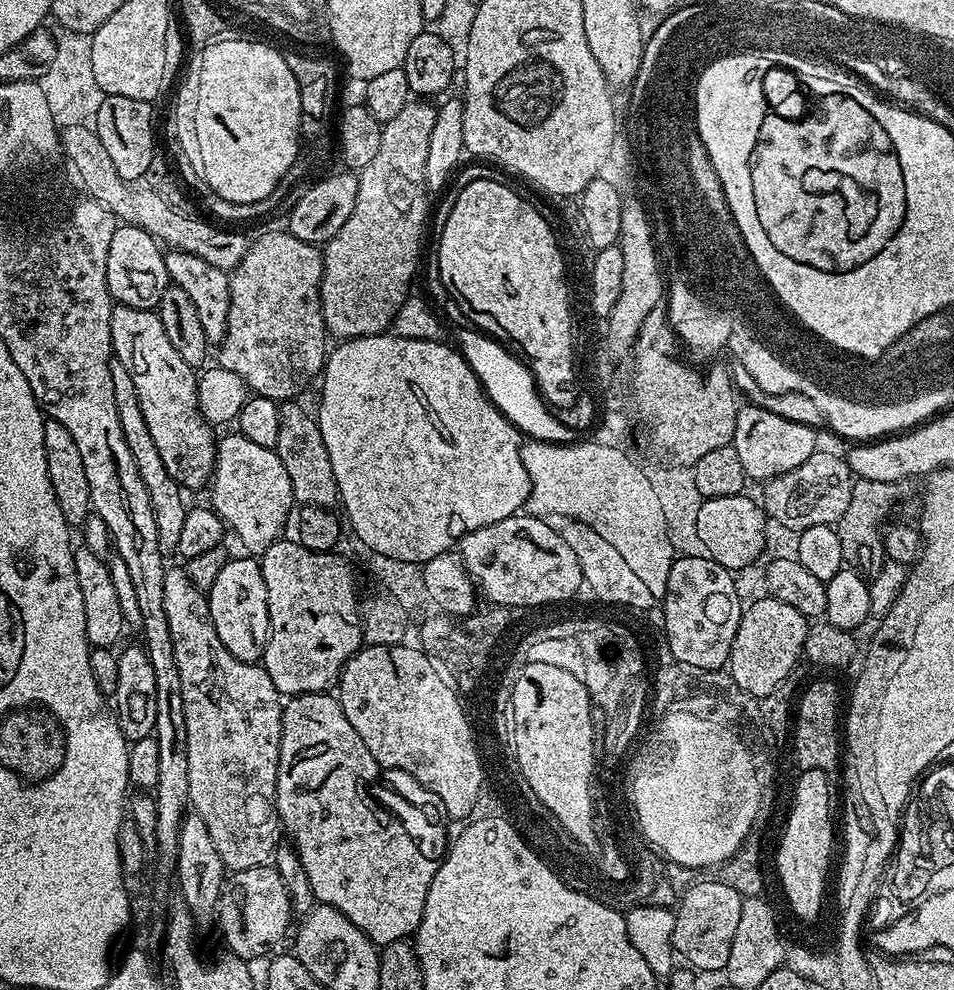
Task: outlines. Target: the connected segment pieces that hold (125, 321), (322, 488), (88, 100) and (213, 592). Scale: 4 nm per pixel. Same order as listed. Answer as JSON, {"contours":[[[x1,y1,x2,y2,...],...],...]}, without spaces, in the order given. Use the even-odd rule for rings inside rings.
{"contours":[[[113,307,110,318,112,331,112,351,115,359,126,366,130,378,134,381,134,390,138,390,138,406,142,406,142,414,146,417,146,427,154,438,154,446,158,446,158,454,162,462,166,462,166,470,170,470,170,478,180,483,181,489,200,488,209,483,212,471,216,469,217,437,212,437,213,429,200,413,198,406,197,373,174,350,170,338,166,338,166,330,162,330,162,322,155,311,147,308]],[[284,402,280,404,279,417,278,442,274,451,282,466,286,466,293,501,309,508,331,509,332,503,335,505,338,500,334,466,330,466,330,454,326,454,326,442,322,442,315,415,307,412,300,402]],[[61,31,56,36,55,56,48,64,46,74,40,76,42,94,49,105,50,116,57,127,84,126,95,127,98,109,102,106,105,94,94,81,90,57,93,50,91,36,77,32]],[[241,555,241,560,229,558,226,566,218,570,214,586,206,593,206,610,212,619,222,646,247,664,257,663,264,655,268,641,268,603,266,602,266,582,262,579,259,559,251,555]]]}

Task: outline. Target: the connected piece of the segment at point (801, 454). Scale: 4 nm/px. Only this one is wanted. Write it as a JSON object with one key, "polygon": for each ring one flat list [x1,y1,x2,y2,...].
{"polygon":[[748,402,745,408,744,405,737,407,731,446,738,450,738,459,742,462,742,470,746,470,749,481,767,482,800,467,802,462,817,452,816,431,813,425,790,422,790,418,782,418,761,408,759,403]]}

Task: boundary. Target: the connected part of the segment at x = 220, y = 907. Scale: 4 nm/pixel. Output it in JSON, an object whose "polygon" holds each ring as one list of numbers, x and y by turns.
{"polygon":[[266,863,250,870,238,870,225,879,214,916,220,919,220,932,224,935,226,948,238,958,255,962,259,956,267,957,273,951,271,948,287,934,294,913,290,894,286,894,286,885,278,870]]}

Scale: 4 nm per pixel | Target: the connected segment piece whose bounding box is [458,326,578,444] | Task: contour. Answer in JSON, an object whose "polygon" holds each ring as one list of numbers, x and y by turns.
{"polygon":[[464,326,460,332,459,351,463,352,466,362,480,379,484,392,495,404,498,411,505,416,515,428,520,429,525,437,533,440,546,440,553,444,570,444,577,439,577,429,562,426,558,418,548,408,532,371,519,356,508,351,498,340,471,327]]}

